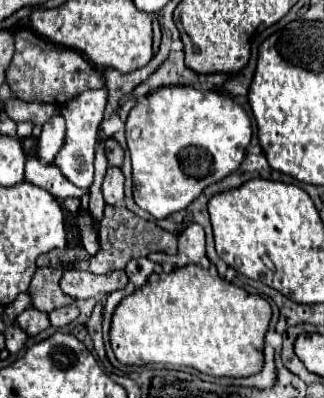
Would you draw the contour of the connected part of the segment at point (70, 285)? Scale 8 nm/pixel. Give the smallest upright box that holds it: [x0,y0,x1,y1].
[59,270,129,300]

